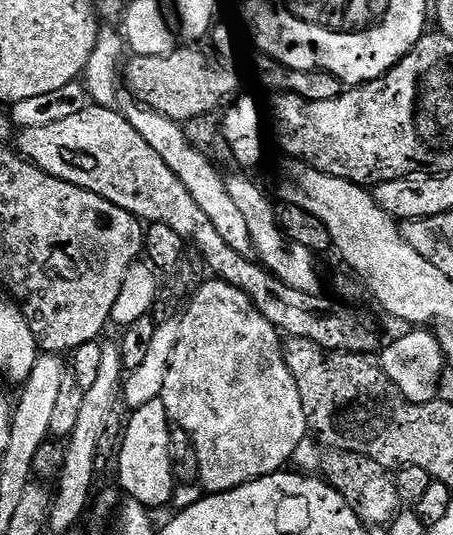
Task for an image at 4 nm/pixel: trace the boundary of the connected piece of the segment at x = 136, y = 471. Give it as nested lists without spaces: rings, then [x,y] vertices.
[[[157,399],[146,403],[141,409],[131,410],[123,431],[123,440],[118,448],[120,457],[120,485],[119,488],[128,491],[127,496],[137,501],[149,510],[156,511],[159,505],[164,505],[172,497],[172,473],[174,477],[174,466],[172,463],[172,429],[168,419],[168,412],[163,401]]]

